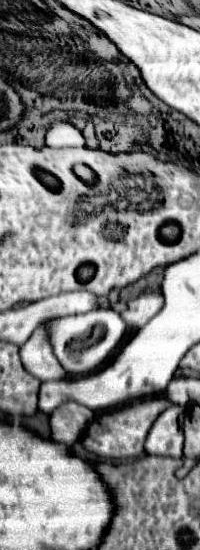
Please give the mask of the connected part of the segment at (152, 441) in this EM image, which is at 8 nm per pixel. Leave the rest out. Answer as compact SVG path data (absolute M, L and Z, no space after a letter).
M171 403L153 423L147 441L145 451L151 455L169 455L169 457L181 457L183 451L183 427L181 417L183 409L177 403Z

